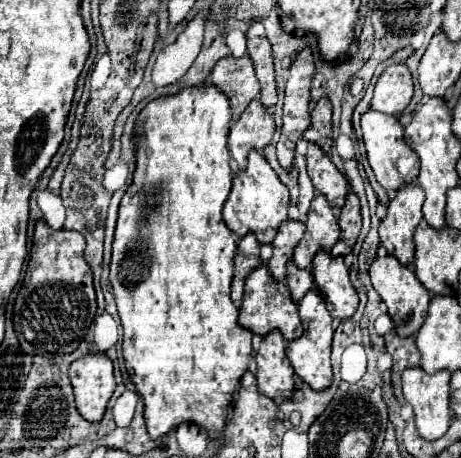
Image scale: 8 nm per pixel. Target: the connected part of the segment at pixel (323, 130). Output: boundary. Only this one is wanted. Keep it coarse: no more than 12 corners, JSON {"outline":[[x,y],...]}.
{"outline":[[321,98],[303,140],[331,150],[331,102]]}

